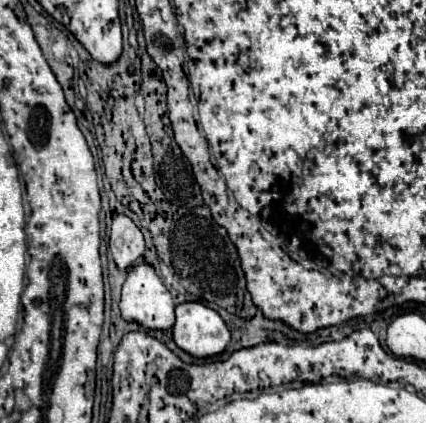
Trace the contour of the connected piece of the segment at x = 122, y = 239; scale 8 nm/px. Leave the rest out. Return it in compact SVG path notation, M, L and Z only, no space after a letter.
M125 215L115 217L111 225L109 251L113 255L117 269L127 269L143 257L143 251L145 251L143 235L129 217Z

